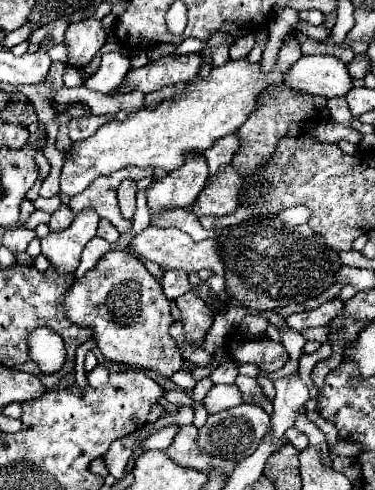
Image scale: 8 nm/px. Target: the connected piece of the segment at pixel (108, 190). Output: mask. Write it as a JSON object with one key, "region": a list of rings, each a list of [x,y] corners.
{"region":[[[128,166],[128,168],[116,170],[114,174],[96,178],[96,182],[92,182],[82,194],[78,194],[70,200],[70,208],[74,214],[80,214],[86,208],[94,208],[98,212],[98,216],[110,220],[120,234],[128,234],[132,228],[132,220],[126,220],[120,216],[116,188],[126,178],[138,178],[140,180],[140,178],[152,178],[152,174],[154,174],[154,168],[150,168],[150,166],[148,168]]]}

